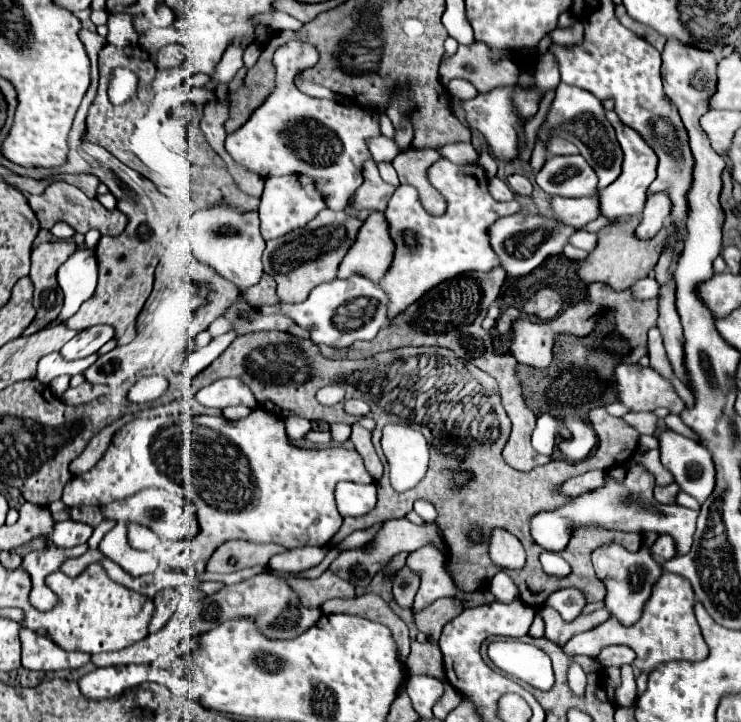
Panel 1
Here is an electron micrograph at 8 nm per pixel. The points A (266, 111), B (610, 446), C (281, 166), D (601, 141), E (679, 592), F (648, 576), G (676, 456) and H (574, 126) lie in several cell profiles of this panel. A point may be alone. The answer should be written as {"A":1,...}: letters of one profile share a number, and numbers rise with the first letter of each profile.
{"A":1,"B":2,"C":1,"D":3,"E":4,"F":5,"G":6,"H":3}

